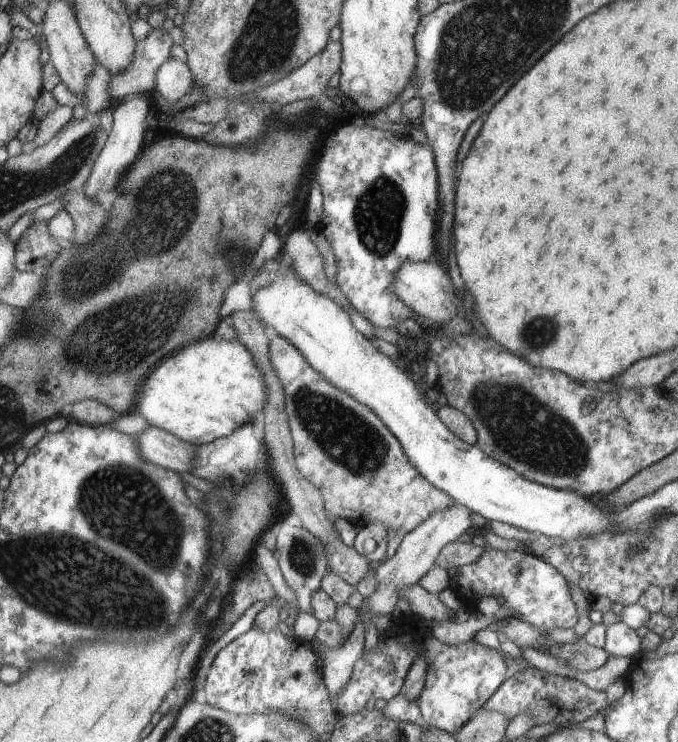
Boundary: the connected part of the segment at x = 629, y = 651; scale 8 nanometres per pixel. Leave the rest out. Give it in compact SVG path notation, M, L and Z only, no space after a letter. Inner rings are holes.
M622 621L608 626L605 633L606 644L603 649L609 655L632 658L641 650L641 638Z

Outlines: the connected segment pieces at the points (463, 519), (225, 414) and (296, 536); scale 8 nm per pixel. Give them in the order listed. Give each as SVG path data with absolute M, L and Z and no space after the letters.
M454 502L450 509L446 509L445 511L437 510L437 512L432 514L426 522L422 525L418 525L412 533L405 537L405 540L401 542L401 546L394 556L388 557L384 563L377 564L375 566L374 577L378 586L375 592L368 597L368 600L366 600L366 604L368 606L367 612L371 614L370 622L372 622L372 617L377 615L391 614L394 610L394 606L396 606L396 602L398 602L398 599L401 596L401 591L407 586L415 585L422 577L425 576L426 573L429 572L430 569L433 568L440 550L442 550L442 548L447 544L456 541L460 535L464 534L464 532L471 532L474 529L474 525L470 520L470 514L470 510L465 506L458 505Z
M213 336L210 338L203 338L192 342L181 349L176 350L176 352L171 353L168 357L164 358L164 361L157 366L156 369L150 373L146 384L142 386L142 396L137 398L137 406L134 412L138 415L146 417L150 422L151 426L156 426L158 428L170 431L175 435L178 435L182 439L186 439L191 443L196 443L198 445L208 444L217 440L220 437L229 437L232 433L236 433L238 429L243 426L252 425L252 420L258 412L264 412L265 406L267 404L267 384L265 378L263 377L263 372L261 368L257 365L255 361L255 356L253 352L238 339L234 341L226 341L225 339L216 339Z
M288 512L282 519L277 536L276 553L280 570L290 591L295 594L295 601L300 610L311 612L311 596L321 588L322 577L329 571L325 546L300 523L298 517Z

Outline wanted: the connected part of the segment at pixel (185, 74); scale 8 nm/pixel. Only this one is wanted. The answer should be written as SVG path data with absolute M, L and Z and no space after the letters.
M170 58L158 70L155 91L168 101L177 101L187 95L195 78L190 67L181 61Z

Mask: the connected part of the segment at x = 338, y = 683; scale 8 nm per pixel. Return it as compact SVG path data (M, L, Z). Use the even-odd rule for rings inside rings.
M355 629L348 636L349 642L342 649L325 647L316 639L311 642L320 658L322 679L333 705L338 694L350 681L356 661L365 652L365 634L361 629Z

